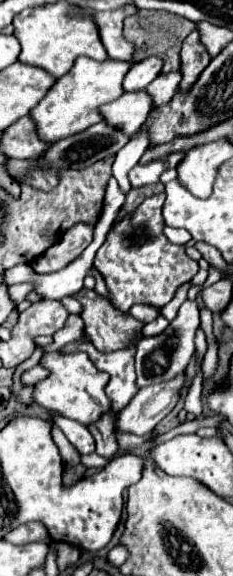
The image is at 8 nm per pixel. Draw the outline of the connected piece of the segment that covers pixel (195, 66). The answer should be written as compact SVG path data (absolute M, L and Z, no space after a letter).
M191 31L189 37L183 41L183 49L181 49L181 83L179 83L179 91L187 93L193 83L199 79L201 71L209 65L209 55L203 47L203 43L199 41L197 31Z

